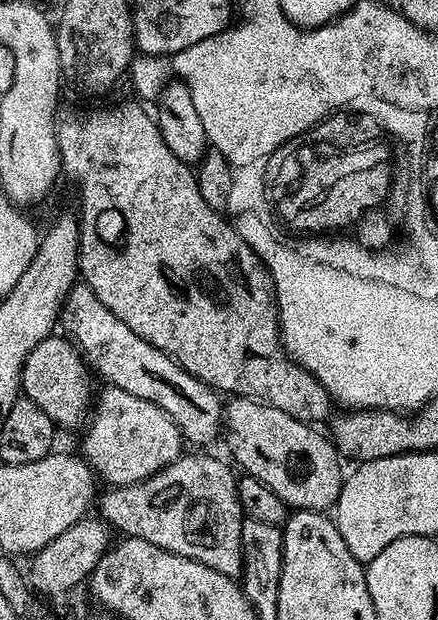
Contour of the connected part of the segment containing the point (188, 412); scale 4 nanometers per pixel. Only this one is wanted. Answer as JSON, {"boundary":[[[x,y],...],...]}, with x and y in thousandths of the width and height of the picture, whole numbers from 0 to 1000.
{"boundary":[[[174,455],[146,482],[139,527],[155,534],[146,535],[180,561],[201,594],[219,606],[226,603],[231,610],[244,611],[235,615],[251,623],[285,627],[285,634],[304,634],[304,640],[322,640],[386,666],[434,716],[473,715],[498,695],[502,700],[514,676],[511,652],[500,652],[502,632],[434,605],[390,574],[340,556],[340,550],[313,544],[313,537],[304,537],[285,518],[231,492],[221,473],[212,473],[199,455]]]}

